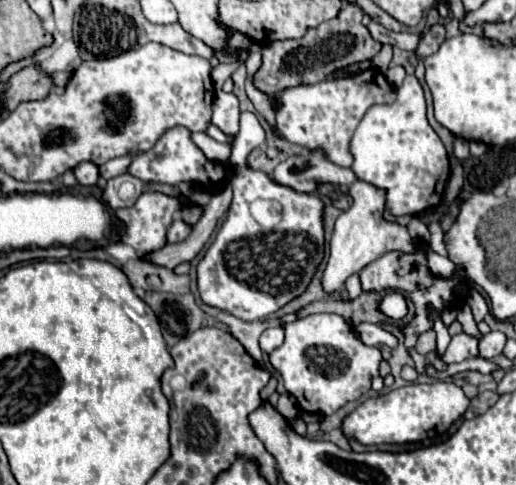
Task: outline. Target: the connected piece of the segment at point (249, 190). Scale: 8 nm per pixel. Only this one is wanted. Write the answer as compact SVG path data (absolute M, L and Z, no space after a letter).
M238 135L232 144L230 161L234 167L232 190L234 198L228 208L226 220L216 234L216 240L206 250L198 264L198 292L200 298L214 308L234 314L240 320L260 320L278 308L282 308L292 298L300 296L310 278L314 276L322 256L324 256L324 228L322 228L322 200L314 194L300 194L292 188L274 184L274 180L258 170L247 167L247 155L254 144L242 146Z

